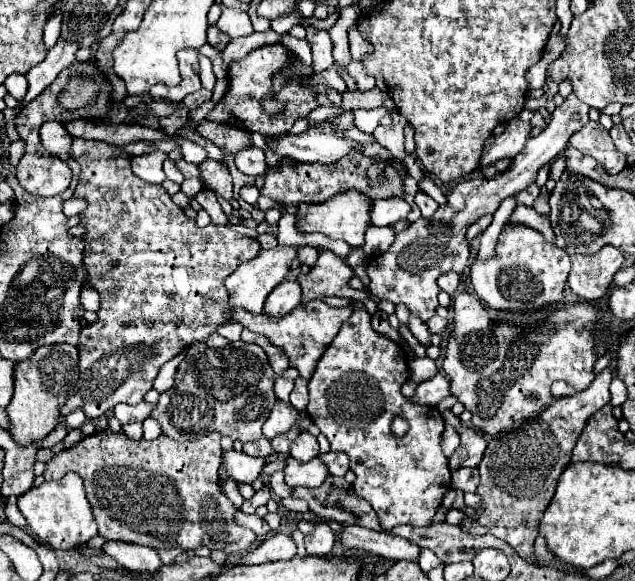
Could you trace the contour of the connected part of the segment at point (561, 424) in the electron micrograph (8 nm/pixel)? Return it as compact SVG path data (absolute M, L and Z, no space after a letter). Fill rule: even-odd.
M605 368L597 374L585 392L577 392L569 398L557 398L549 410L523 422L515 430L491 438L483 460L477 466L481 476L477 486L477 494L481 496L481 510L475 510L475 518L465 516L459 526L475 536L493 534L505 540L527 564L537 564L533 544L539 534L539 522L555 494L561 472L571 462L571 450L575 448L585 422L609 402L611 378L613 372Z

